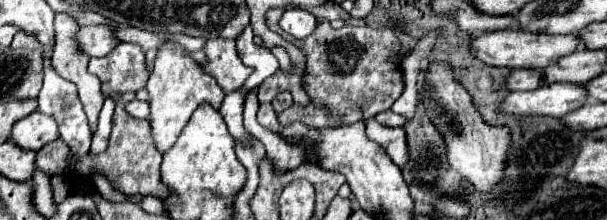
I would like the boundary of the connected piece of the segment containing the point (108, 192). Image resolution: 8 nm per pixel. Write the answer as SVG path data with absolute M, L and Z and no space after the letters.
M92 173L92 182L96 186L97 190L101 195L112 202L132 202L136 204L141 204L144 195L127 195L118 190L114 190L111 184L107 181L105 177L97 173Z

